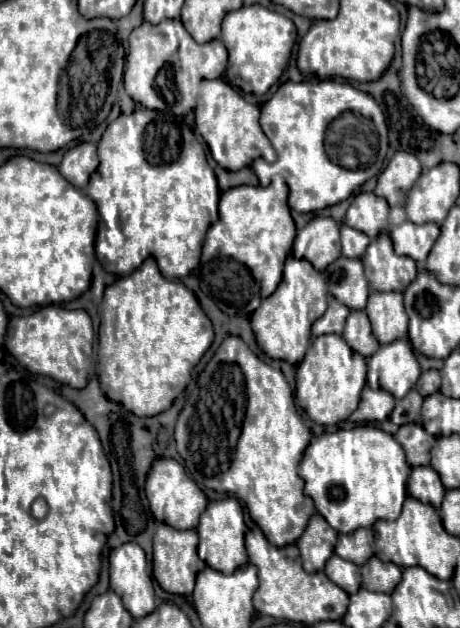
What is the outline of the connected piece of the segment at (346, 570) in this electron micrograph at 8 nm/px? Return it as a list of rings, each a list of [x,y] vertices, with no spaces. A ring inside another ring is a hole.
[[[333,555],[327,561],[325,573],[327,573],[327,577],[331,577],[331,581],[335,581],[335,585],[339,585],[347,593],[357,593],[359,587],[361,587],[359,567],[351,561],[341,559],[339,555]]]

